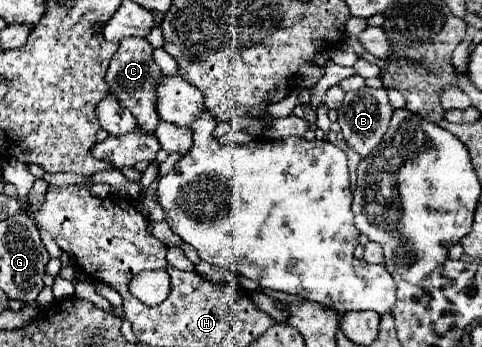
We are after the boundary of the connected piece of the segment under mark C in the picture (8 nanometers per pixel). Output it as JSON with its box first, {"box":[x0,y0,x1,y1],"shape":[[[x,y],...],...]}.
{"box":[106,38,162,134],"shape":[[[124,38],[120,40],[120,46],[112,56],[106,72],[106,84],[112,96],[116,96],[116,100],[134,114],[138,128],[146,134],[154,134],[156,126],[160,124],[160,116],[156,110],[156,88],[160,84],[162,72],[154,62],[152,52],[154,48],[146,38]]]}

